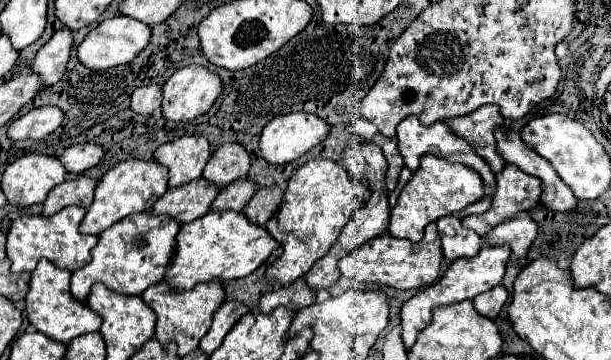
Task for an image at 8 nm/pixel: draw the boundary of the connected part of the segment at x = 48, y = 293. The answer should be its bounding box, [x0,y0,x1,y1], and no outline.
[26,260,100,344]

